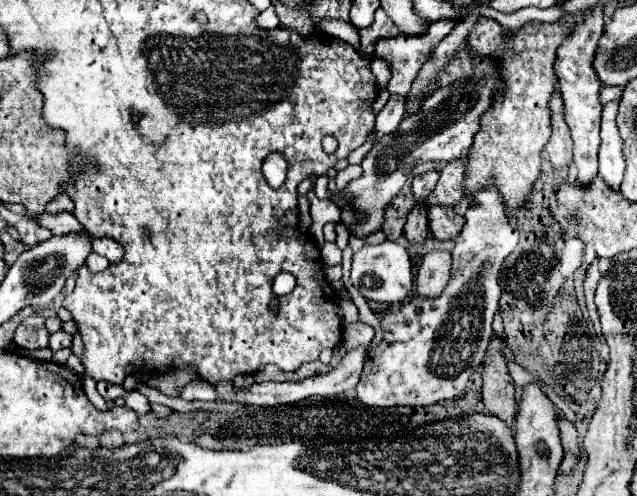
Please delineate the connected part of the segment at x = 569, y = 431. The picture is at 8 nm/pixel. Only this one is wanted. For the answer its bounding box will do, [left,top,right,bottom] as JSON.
[558,414,580,474]

